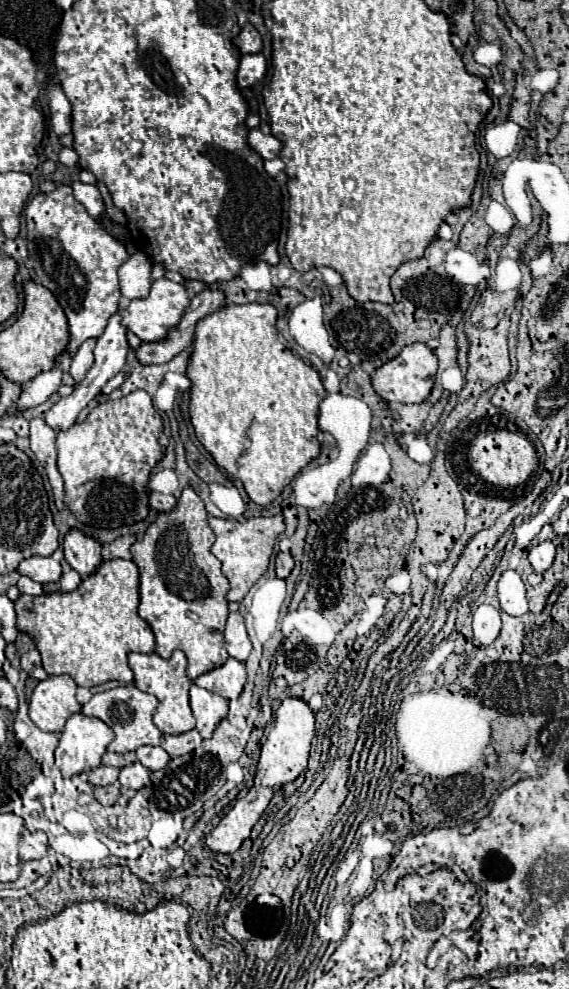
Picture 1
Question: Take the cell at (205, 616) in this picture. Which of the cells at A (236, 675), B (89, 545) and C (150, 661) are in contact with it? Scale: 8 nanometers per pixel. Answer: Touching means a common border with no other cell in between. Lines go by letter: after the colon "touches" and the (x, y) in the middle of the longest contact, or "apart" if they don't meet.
A: touches (211, 670)
B: apart
C: touches (171, 656)

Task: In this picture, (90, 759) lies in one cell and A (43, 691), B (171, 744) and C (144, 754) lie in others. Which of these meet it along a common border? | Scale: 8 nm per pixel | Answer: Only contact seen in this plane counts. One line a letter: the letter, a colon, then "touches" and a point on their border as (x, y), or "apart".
A: touches (66, 720)
B: apart
C: apart

